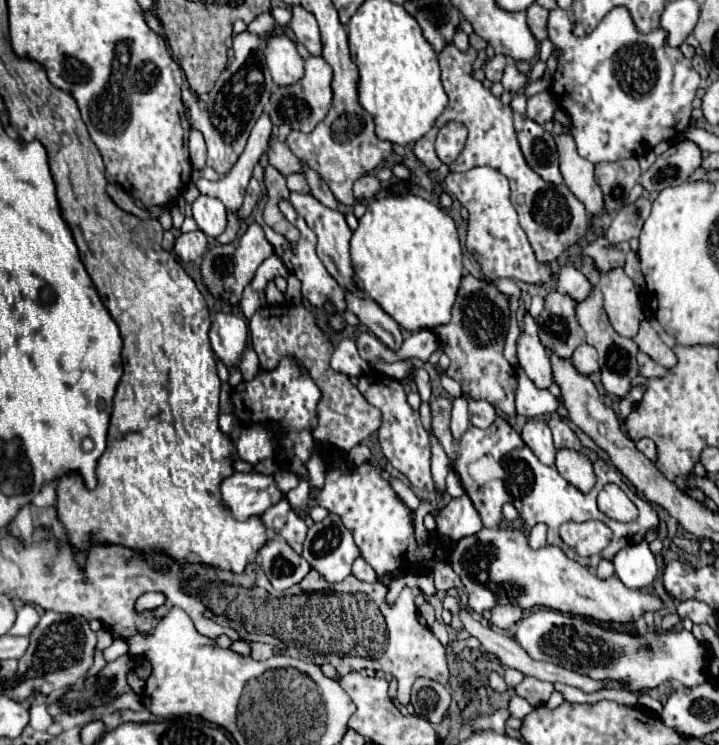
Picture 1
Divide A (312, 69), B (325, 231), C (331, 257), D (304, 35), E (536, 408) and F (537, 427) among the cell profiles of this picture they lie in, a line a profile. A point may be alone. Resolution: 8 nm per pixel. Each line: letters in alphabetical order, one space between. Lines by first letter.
A
B C
D
E
F

